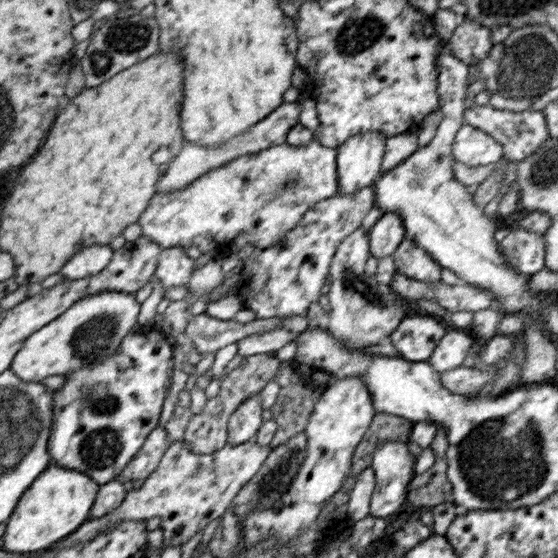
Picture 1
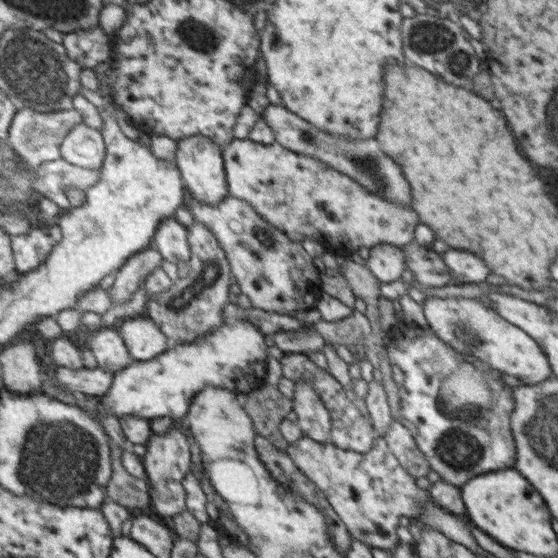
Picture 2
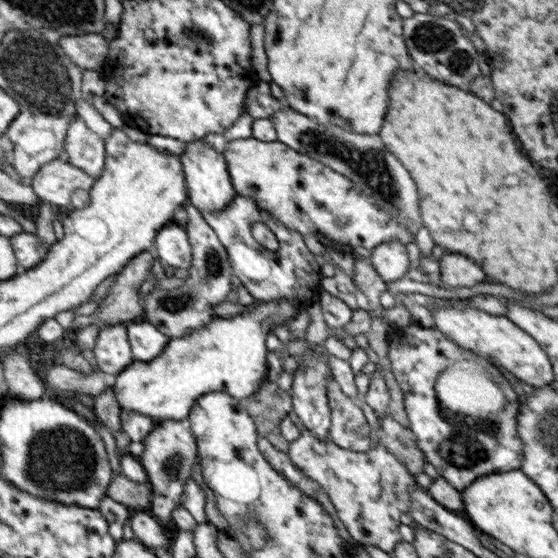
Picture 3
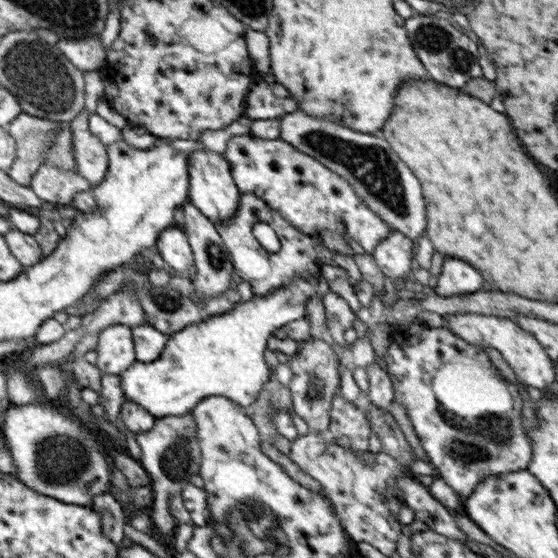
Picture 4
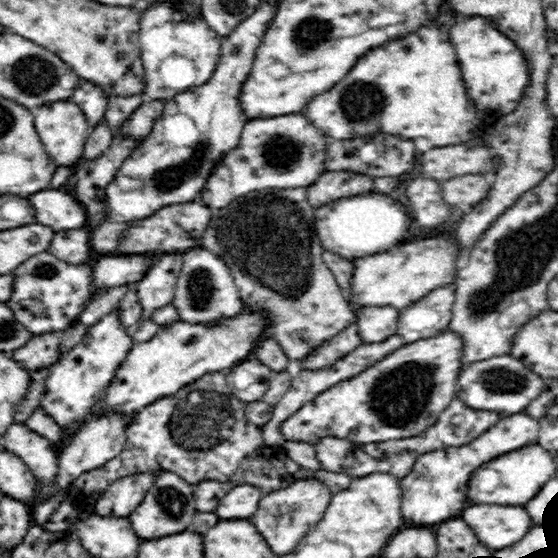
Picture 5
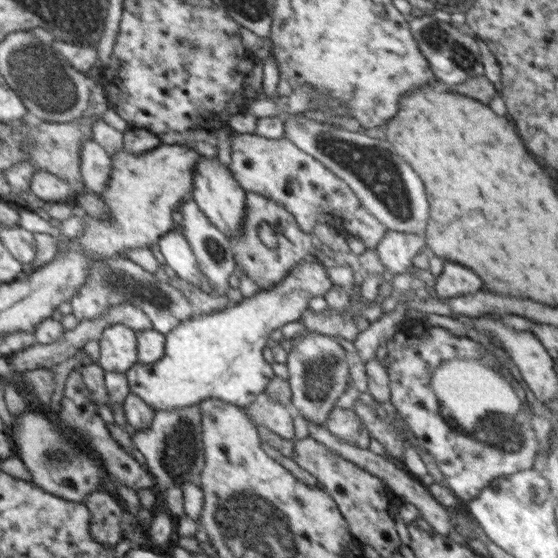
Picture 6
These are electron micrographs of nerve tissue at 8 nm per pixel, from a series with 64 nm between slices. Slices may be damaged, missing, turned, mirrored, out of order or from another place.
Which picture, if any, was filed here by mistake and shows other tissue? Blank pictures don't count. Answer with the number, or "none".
5

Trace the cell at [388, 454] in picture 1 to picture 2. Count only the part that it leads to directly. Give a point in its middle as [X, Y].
[168, 460]

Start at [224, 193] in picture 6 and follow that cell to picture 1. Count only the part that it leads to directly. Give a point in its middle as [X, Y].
[358, 160]

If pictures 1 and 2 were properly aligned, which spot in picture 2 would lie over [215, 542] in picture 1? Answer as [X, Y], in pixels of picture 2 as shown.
[342, 542]

